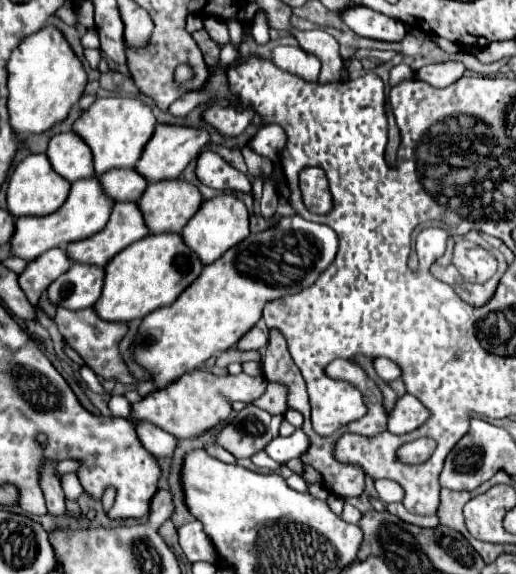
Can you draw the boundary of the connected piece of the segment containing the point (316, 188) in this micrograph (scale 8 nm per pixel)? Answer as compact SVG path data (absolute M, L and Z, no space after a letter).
M307 167L299 174L300 189L305 206L311 213L325 215L331 211L331 191L327 187L327 175L321 167Z

